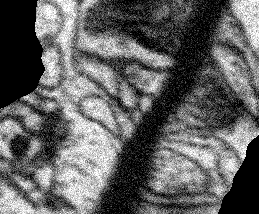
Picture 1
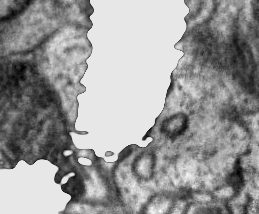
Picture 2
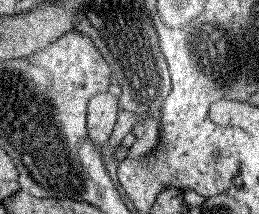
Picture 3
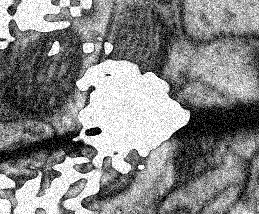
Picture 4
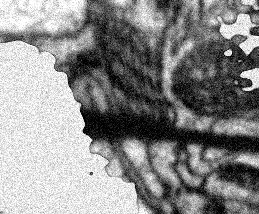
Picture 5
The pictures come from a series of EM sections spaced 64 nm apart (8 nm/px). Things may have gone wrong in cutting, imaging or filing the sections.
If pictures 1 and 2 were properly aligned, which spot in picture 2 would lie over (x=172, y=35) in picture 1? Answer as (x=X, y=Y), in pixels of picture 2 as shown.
(x=47, y=134)

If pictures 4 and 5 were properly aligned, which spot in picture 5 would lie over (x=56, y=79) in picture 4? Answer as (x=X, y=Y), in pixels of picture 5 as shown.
(x=200, y=87)

